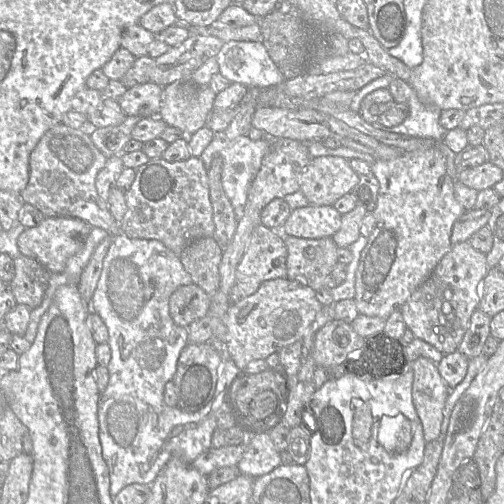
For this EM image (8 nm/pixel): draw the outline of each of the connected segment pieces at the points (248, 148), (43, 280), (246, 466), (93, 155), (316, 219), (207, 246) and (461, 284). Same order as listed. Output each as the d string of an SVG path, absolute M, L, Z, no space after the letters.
M223 132L215 134L200 156L207 171L210 169L214 157L220 156L223 159L222 184L238 221L244 214L250 184L261 167L262 159L270 151L271 145L272 142L269 138L254 141L248 135L228 140Z
M20 254L14 262L14 277L8 284L17 304L38 307L45 295L51 273L36 259Z
M268 432L248 434L246 449L238 462L239 474L259 477L281 464L280 452Z
M63 123L49 129L30 155L29 180L20 192L20 197L24 203L34 206L45 217L77 218L115 236L120 232L119 223L111 214L107 203L99 197L95 186L96 176L107 164L108 158L92 142L89 129L74 129Z
M307 205L291 211L281 233L306 239L332 237L341 226L341 218L333 206Z
M203 237L191 242L179 256L192 282L209 295L213 295L220 285L223 251L215 237Z
M468 241L452 245L431 275L411 294L400 311L406 327L442 354L455 352L481 300L481 285L489 267L486 255L474 249Z

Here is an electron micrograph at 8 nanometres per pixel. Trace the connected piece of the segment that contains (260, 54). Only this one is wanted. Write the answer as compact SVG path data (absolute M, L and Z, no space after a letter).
M229 41L224 43L216 55L220 73L232 83L241 83L249 87L267 88L281 85L285 78L271 59L266 47L260 41Z

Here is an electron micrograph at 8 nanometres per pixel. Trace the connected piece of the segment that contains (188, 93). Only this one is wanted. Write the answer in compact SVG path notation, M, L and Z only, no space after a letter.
M190 80L175 81L163 87L158 117L167 126L191 136L207 125L216 95L211 85L201 86Z

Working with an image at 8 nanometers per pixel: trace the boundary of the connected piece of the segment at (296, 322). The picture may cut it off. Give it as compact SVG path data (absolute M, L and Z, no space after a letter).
M287 277L263 282L257 292L230 305L226 315L225 356L231 358L240 370L253 360L266 359L270 354L301 341L322 307L312 288Z

